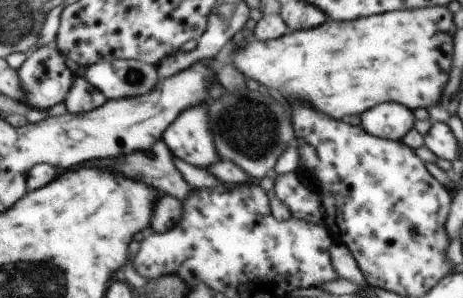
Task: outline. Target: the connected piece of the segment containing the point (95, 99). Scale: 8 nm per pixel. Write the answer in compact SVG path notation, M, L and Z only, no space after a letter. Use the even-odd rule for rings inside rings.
M87 77L77 78L75 87L71 91L65 106L75 115L83 115L87 111L95 111L106 105L107 96Z

